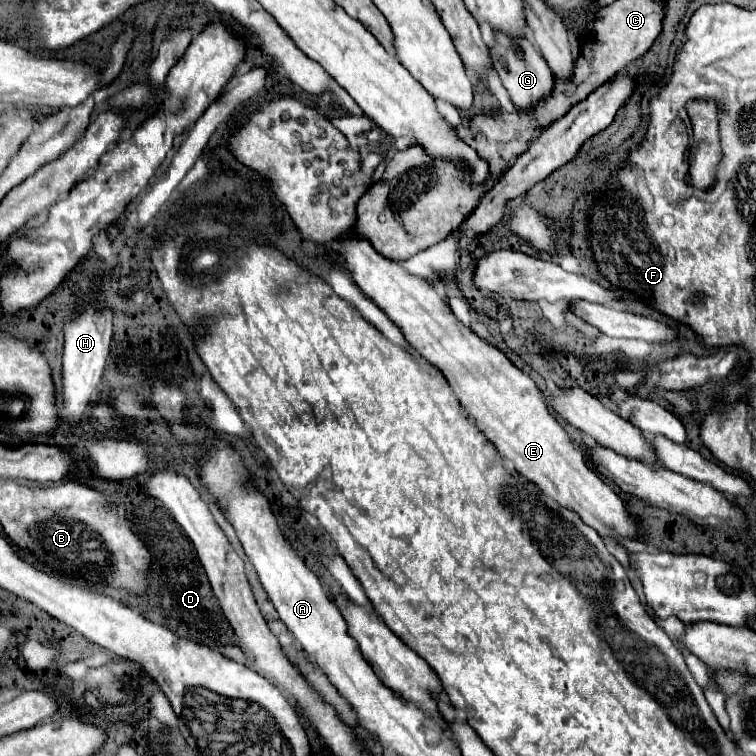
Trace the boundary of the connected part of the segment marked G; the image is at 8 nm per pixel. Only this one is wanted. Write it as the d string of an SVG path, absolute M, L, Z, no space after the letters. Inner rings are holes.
M494 33L494 45L490 47L490 53L494 53L492 63L512 99L512 103L518 109L530 109L532 103L544 99L552 91L554 77L544 61L544 57L540 57L540 51L536 49L536 45L532 41L528 41L526 37L524 37L524 41L520 41L520 49L522 49L520 57L516 57L516 53L512 53L510 45L512 45L512 41L508 41L508 37L504 37L504 33Z

